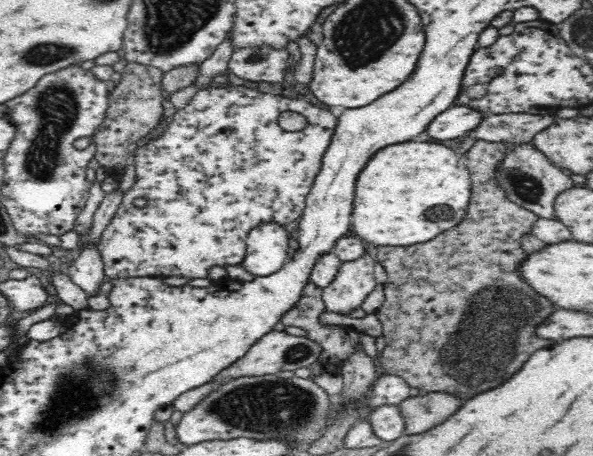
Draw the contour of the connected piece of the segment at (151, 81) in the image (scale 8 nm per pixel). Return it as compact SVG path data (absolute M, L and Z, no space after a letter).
M128 62L119 83L109 93L109 108L102 125L96 129L92 137L76 139L74 146L83 150L95 143L97 146L94 158L99 165L110 173L122 172L130 162L128 159L130 144L153 132L163 120L162 101L167 97L162 86L164 75L165 72L158 67Z

